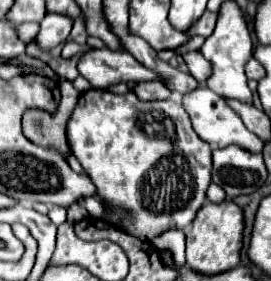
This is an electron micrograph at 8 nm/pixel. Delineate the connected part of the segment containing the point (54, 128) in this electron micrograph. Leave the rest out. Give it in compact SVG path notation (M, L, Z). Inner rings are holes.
M61 82L61 102L55 114L43 110L29 110L23 116L23 132L29 140L41 146L51 146L67 156L67 136L65 136L65 122L69 120L79 92L73 88L71 82Z

